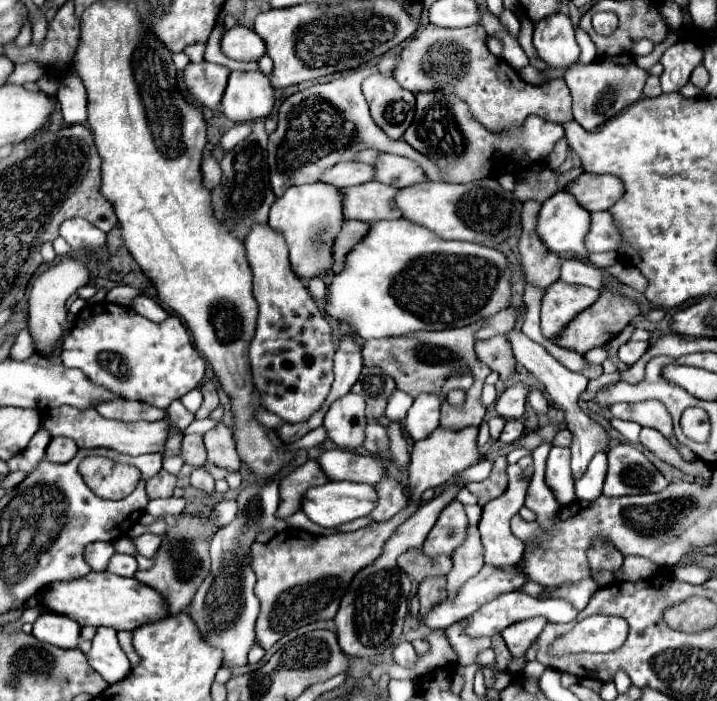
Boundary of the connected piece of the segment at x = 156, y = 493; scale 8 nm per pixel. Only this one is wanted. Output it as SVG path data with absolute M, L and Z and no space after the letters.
M161 469L157 475L153 475L153 477L147 481L147 495L149 495L151 499L171 497L175 487L177 487L177 477Z

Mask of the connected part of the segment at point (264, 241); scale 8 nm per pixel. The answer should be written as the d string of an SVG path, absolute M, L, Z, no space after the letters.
M253 225L251 233L245 239L245 249L247 249L247 261L253 271L253 295L259 303L257 329L249 345L249 363L255 391L261 399L261 407L279 415L283 421L287 423L307 421L321 407L333 383L335 345L331 337L331 327L325 315L319 311L317 301L309 295L301 279L293 273L283 235L273 231L269 225Z

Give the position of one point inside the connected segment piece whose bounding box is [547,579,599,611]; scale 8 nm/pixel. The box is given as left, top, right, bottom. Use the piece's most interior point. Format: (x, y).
(578, 593)

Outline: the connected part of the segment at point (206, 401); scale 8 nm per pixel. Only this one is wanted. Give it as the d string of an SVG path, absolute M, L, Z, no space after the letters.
M209 379L203 383L203 403L199 407L199 411L195 413L197 419L205 419L209 417L209 413L219 405L219 395L217 395L217 389L215 389L215 383Z

